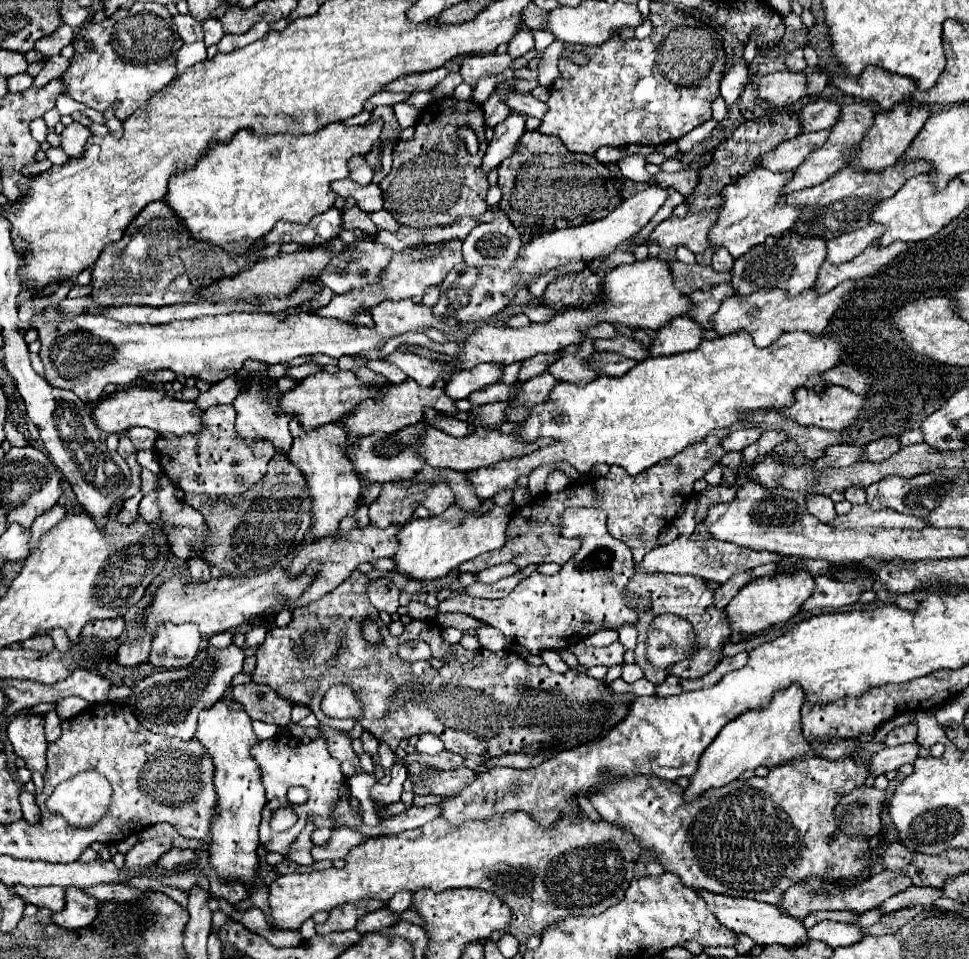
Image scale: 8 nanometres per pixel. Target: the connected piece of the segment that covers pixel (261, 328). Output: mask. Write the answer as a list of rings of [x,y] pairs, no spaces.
[[[388,301],[388,305],[376,305],[376,309],[370,309],[372,317],[376,321],[374,327],[364,327],[364,325],[350,325],[342,323],[336,319],[324,319],[312,313],[300,313],[292,315],[286,321],[278,321],[268,313],[228,313],[228,315],[218,315],[218,317],[200,317],[192,321],[172,321],[168,325],[120,325],[118,321],[112,321],[104,315],[78,315],[58,327],[54,325],[38,325],[40,333],[40,359],[44,363],[44,377],[52,387],[68,389],[76,393],[84,403],[98,401],[102,397],[102,391],[108,383],[114,385],[130,385],[136,379],[140,379],[146,373],[154,373],[160,369],[170,369],[178,375],[184,377],[198,377],[208,383],[218,383],[226,379],[230,373],[238,371],[246,359],[256,359],[264,361],[268,365],[272,363],[286,363],[294,357],[302,355],[316,355],[324,353],[330,357],[342,357],[342,355],[356,355],[360,351],[370,351],[370,349],[380,349],[386,345],[388,339],[394,339],[402,333],[410,331],[426,331],[428,327],[434,327],[442,333],[454,333],[458,329],[456,319],[436,319],[426,305],[416,305],[412,301]]]

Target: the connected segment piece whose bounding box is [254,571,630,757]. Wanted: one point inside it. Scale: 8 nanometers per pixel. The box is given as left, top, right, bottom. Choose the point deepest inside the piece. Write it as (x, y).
(485, 703)

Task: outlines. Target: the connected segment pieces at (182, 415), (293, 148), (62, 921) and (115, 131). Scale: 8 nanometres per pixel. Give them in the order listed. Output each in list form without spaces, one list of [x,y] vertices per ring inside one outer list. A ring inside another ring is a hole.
[[[130,387],[130,389],[116,391],[116,393],[104,397],[92,409],[92,419],[106,433],[122,433],[122,431],[128,431],[132,427],[148,427],[156,433],[174,433],[174,435],[182,437],[182,435],[188,435],[188,433],[198,433],[200,413],[202,411],[196,407],[194,401],[172,399],[160,389]]]
[[[374,121],[372,125],[346,127],[342,123],[330,123],[312,135],[258,135],[254,131],[242,129],[228,143],[212,143],[206,153],[198,159],[194,167],[174,173],[168,181],[168,193],[164,203],[184,221],[192,239],[206,241],[210,245],[222,247],[232,259],[248,253],[256,239],[272,231],[278,221],[308,223],[314,215],[324,213],[332,207],[336,193],[332,193],[330,183],[348,177],[348,159],[352,155],[364,155],[380,139],[382,125]]]
[[[66,889],[66,907],[52,915],[52,921],[68,931],[88,927],[98,915],[98,901],[82,889]]]
[[[104,111],[104,125],[108,127],[108,133],[114,135],[114,137],[122,137],[122,123],[112,115],[112,111]]]

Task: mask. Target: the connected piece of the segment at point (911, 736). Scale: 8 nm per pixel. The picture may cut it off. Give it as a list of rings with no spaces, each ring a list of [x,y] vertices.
[[[906,723],[906,725],[900,725],[896,729],[892,729],[886,739],[884,739],[884,745],[886,747],[896,747],[896,745],[904,745],[904,743],[912,743],[916,741],[916,725],[914,723]]]

